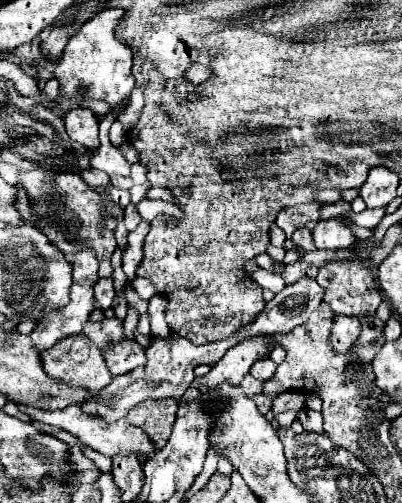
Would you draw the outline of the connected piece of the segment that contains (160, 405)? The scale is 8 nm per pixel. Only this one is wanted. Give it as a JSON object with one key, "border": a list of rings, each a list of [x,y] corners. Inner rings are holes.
{"border":[[[146,399],[138,407],[132,407],[126,419],[146,431],[146,435],[150,435],[150,441],[162,449],[172,433],[176,407],[176,399]]]}

